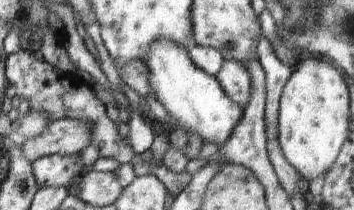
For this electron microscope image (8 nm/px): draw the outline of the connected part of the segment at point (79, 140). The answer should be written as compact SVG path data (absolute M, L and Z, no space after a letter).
M61 117L49 122L43 134L37 134L37 138L27 138L19 145L31 163L41 156L72 156L91 145L91 126L85 120Z

